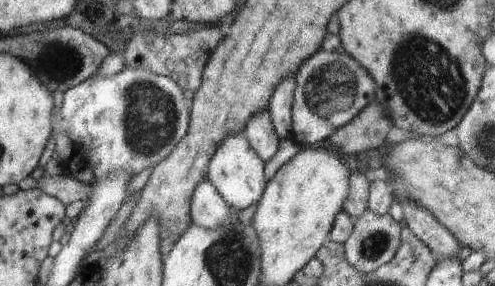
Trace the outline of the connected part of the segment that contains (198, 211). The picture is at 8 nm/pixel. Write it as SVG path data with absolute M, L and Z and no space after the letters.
M206 178L195 187L190 202L190 217L193 224L215 230L236 221L237 218L243 218L243 222L249 224L255 211L255 206L247 207L241 212L232 210Z

